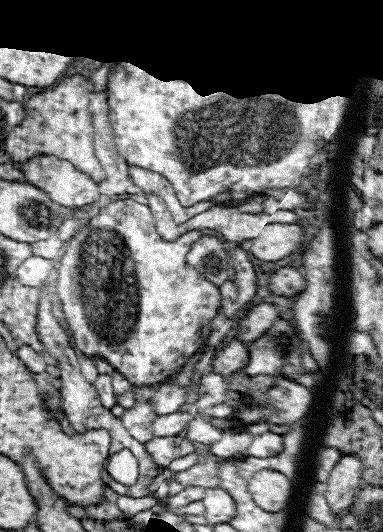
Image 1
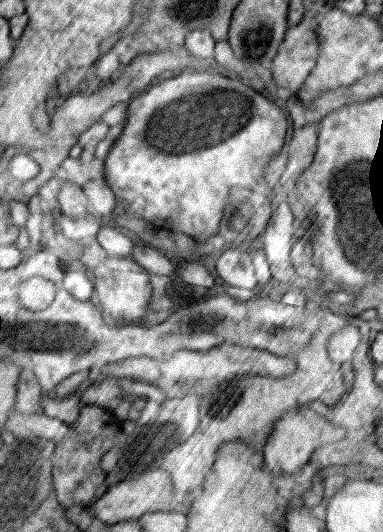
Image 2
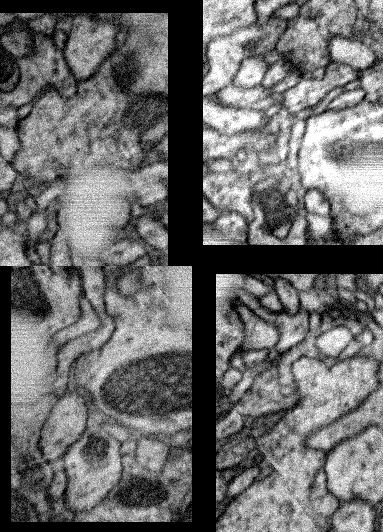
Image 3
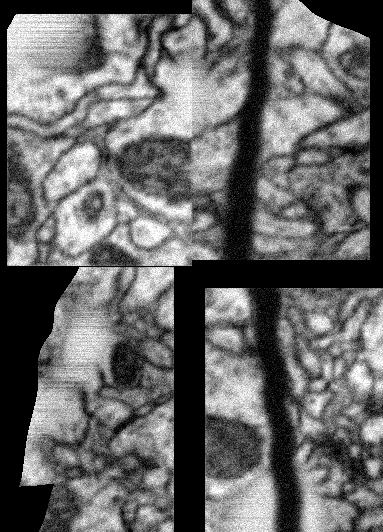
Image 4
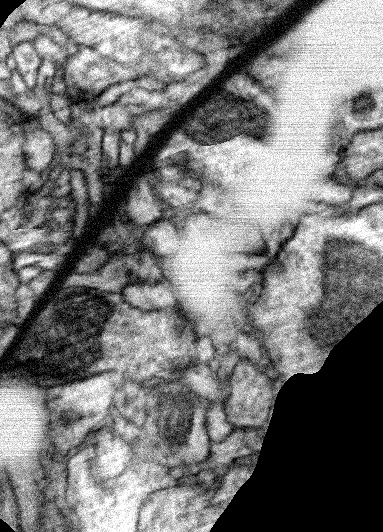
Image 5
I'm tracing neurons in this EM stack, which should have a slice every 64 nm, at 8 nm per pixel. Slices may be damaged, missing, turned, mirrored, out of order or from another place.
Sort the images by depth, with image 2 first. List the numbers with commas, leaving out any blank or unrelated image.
2, 1, 3, 4, 5

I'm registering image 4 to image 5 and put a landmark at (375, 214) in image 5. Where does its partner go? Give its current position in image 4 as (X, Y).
(60, 106)

